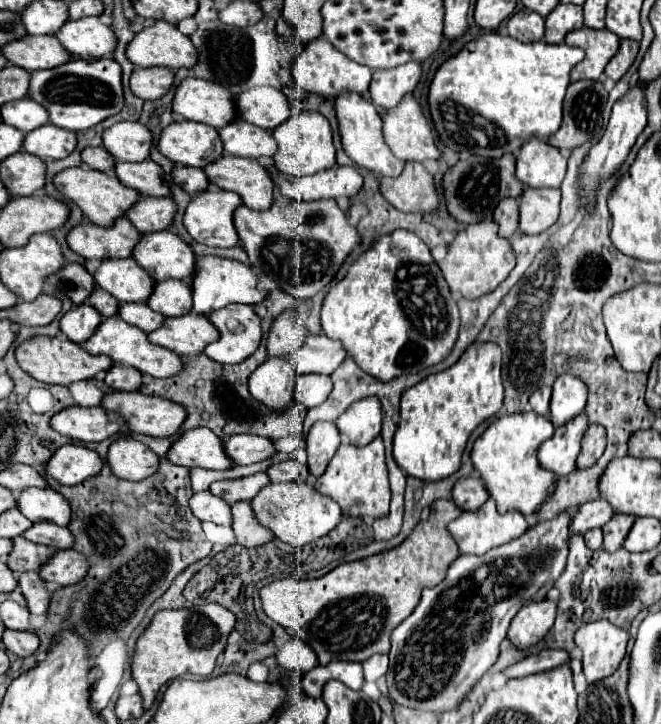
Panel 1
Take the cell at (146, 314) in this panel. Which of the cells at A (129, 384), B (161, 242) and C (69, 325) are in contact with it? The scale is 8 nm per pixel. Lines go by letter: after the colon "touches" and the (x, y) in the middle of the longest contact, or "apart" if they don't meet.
A: apart
B: apart
C: apart

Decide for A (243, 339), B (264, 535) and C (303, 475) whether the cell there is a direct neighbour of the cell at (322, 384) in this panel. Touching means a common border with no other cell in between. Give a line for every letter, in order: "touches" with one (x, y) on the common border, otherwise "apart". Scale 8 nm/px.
A: apart
B: apart
C: apart

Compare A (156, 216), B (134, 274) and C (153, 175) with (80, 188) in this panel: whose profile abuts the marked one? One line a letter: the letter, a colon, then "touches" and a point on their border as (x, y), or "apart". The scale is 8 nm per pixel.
A: touches (133, 204)
B: apart
C: touches (126, 185)

